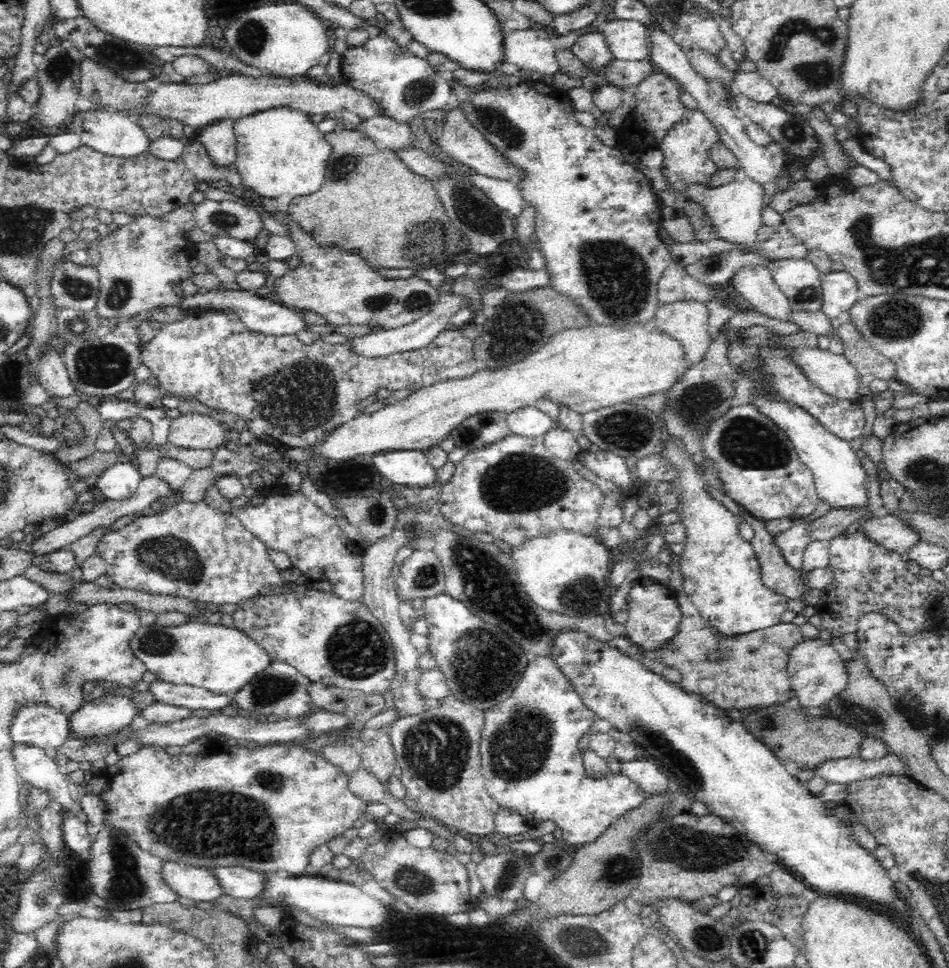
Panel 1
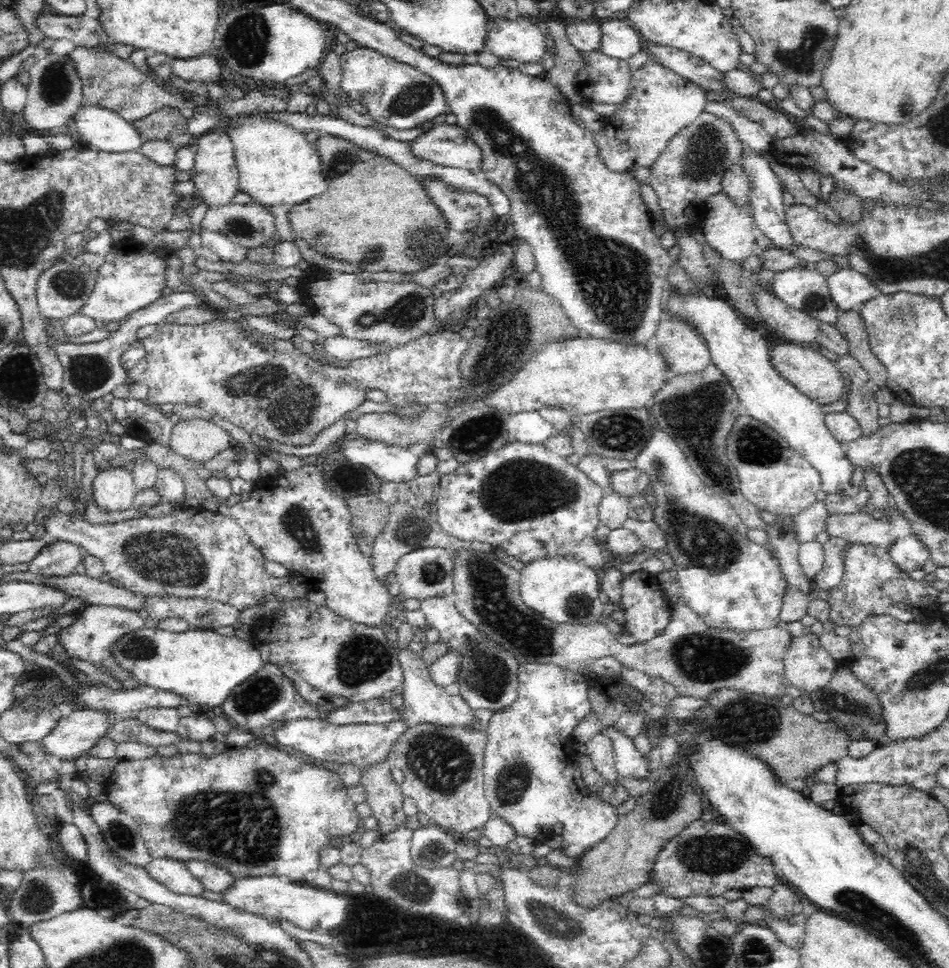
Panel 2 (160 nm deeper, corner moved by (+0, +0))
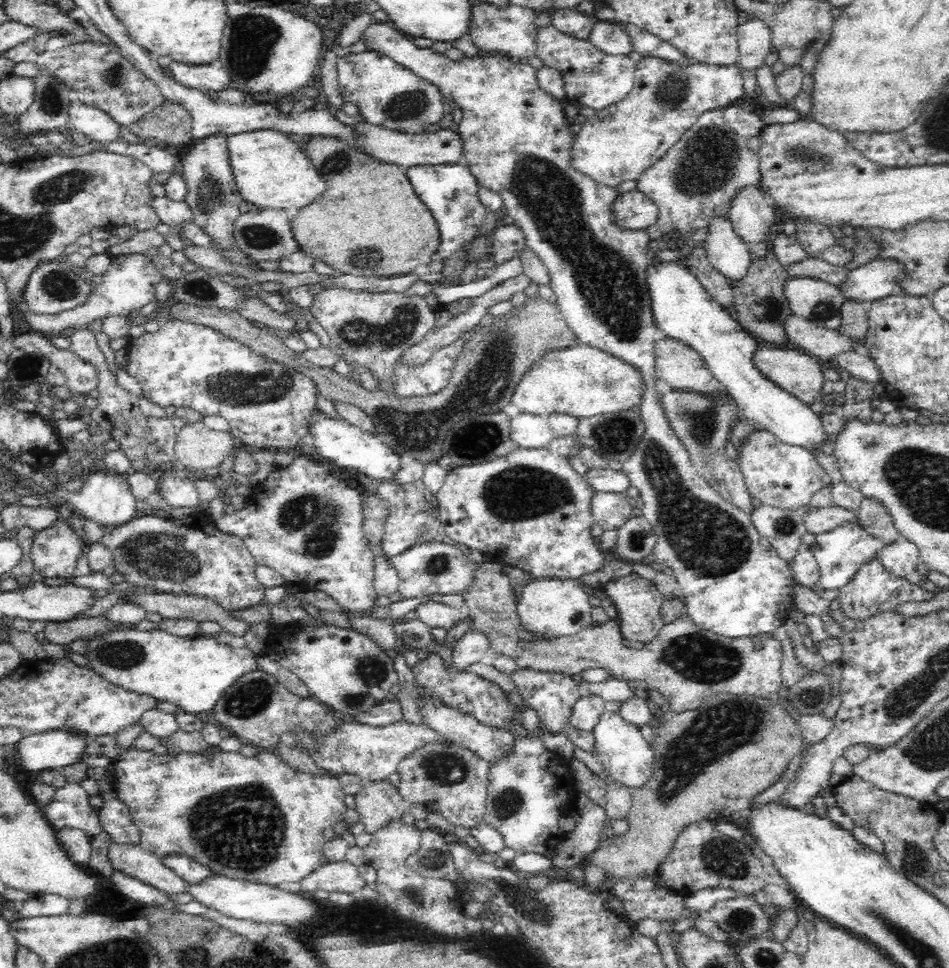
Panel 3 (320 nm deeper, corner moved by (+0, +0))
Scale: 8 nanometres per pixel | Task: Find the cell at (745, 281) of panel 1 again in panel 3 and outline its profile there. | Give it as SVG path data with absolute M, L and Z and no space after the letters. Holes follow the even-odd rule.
M790 313L783 321L782 329L789 342L826 364L831 364L831 358L836 353L854 351L859 345L849 338L842 337L838 330L823 328L817 322L804 319L794 313Z

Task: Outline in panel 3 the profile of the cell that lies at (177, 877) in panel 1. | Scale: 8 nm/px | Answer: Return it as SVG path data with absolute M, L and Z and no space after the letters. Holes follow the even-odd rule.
M112 842L107 850L107 856L112 868L164 892L171 895L188 892L189 882L184 877L180 877L172 867L168 867L159 856L142 850L139 846Z

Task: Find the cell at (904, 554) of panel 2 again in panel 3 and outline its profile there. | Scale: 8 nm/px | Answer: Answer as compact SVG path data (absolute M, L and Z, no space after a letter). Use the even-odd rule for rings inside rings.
M900 536L896 542L886 545L879 555L887 572L894 576L908 577L917 570L920 554L916 544Z

